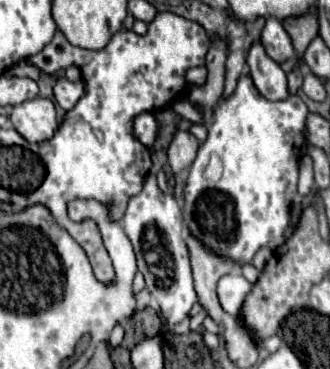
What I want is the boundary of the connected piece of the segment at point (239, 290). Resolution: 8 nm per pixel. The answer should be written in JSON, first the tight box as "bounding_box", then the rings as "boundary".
{"bounding_box":[218,273,254,317],"boundary":[[[240,273],[224,275],[220,279],[220,285],[218,285],[218,297],[220,297],[222,309],[226,313],[238,317],[240,309],[242,309],[242,303],[248,297],[248,293],[252,291],[252,287],[254,285],[250,281],[246,281]]]}

